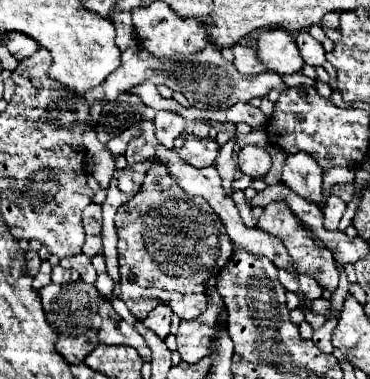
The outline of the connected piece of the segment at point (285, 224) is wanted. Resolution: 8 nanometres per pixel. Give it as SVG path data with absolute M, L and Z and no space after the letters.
M271 202L269 206L265 206L261 218L257 220L257 228L261 228L263 232L267 232L267 234L271 234L271 236L277 236L277 238L285 244L285 248L289 250L293 268L295 268L297 272L311 274L311 276L321 284L321 288L327 288L329 292L335 292L335 290L337 290L339 270L337 270L337 266L335 266L333 252L331 252L329 248L319 248L319 246L315 244L315 240L311 238L311 234L299 224L297 216L289 210L289 206L287 206L285 202Z

